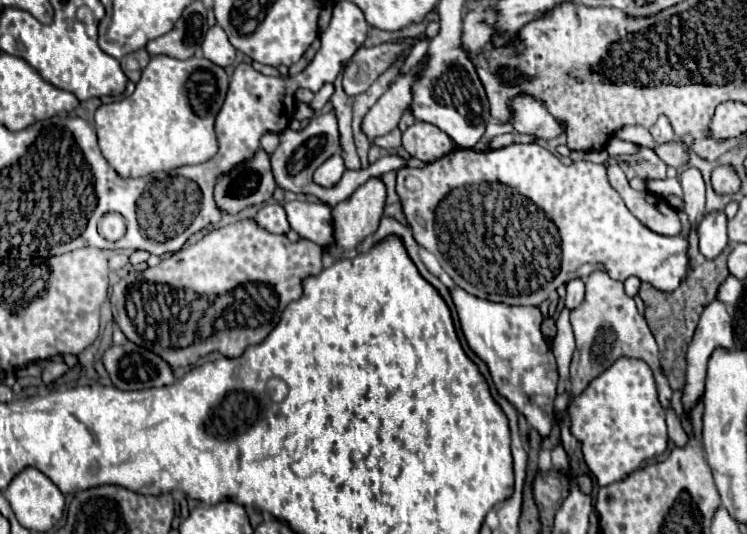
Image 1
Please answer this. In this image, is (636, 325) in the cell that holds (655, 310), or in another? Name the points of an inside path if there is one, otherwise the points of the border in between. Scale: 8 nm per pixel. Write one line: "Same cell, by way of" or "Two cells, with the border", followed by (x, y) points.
Two cells, with the border (644, 315), (658, 345), (661, 369), (666, 375), (670, 388), (673, 391)

